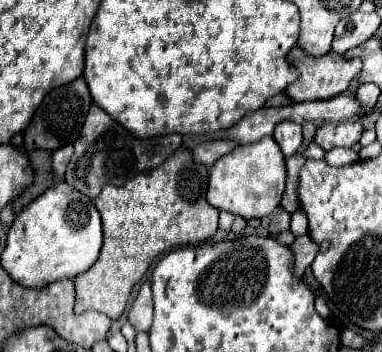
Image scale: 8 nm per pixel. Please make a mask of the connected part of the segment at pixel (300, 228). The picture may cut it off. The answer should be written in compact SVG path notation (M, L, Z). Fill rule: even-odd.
M295 210L295 212L293 212L291 230L293 230L295 236L303 236L303 234L307 232L307 216L305 216L301 210Z

